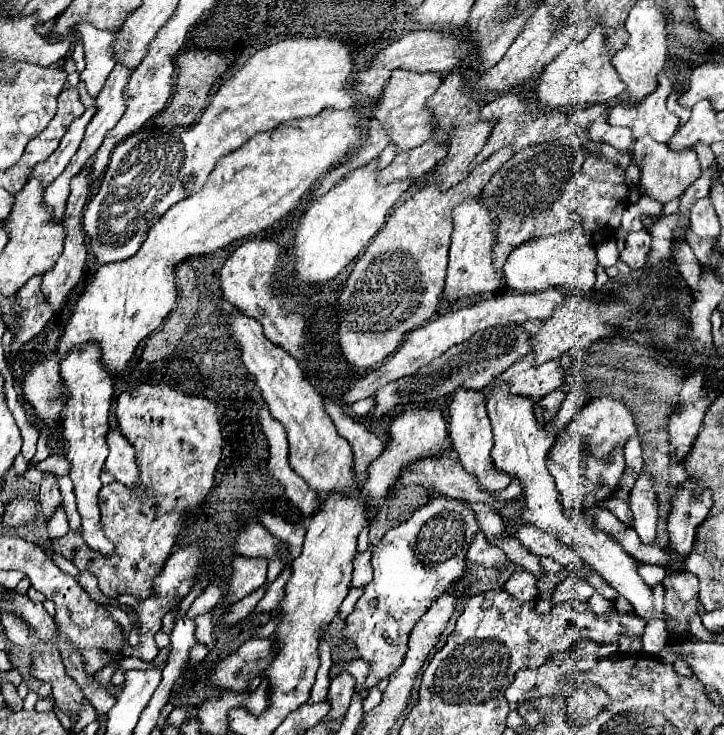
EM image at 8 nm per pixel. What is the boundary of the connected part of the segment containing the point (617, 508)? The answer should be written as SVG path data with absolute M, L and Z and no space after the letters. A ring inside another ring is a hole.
M609 497L609 500L604 500L596 504L600 508L605 508L616 515L622 522L626 523L630 517L630 509L627 502L619 500L615 497Z

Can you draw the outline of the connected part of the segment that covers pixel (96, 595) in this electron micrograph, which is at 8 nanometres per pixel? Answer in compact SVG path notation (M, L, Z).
M81 572L81 574L77 576L77 582L79 582L79 586L91 596L91 600L95 600L97 604L119 606L117 600L109 600L109 598L105 598L105 596L101 594L101 590L99 590L99 586L97 586L97 578L95 578L93 574L89 574L89 572Z

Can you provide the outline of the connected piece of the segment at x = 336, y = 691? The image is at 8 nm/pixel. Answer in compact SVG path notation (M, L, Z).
M339 672L331 680L331 688L329 688L329 696L327 696L331 702L331 710L329 710L327 718L345 718L345 712L353 698L353 688L355 688L355 678L349 676L347 672Z

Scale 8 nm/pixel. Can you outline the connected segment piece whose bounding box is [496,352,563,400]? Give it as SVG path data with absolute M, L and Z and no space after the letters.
M531 352L497 376L496 380L505 381L509 392L515 396L539 400L563 384L563 372L555 360L535 366L535 355Z

